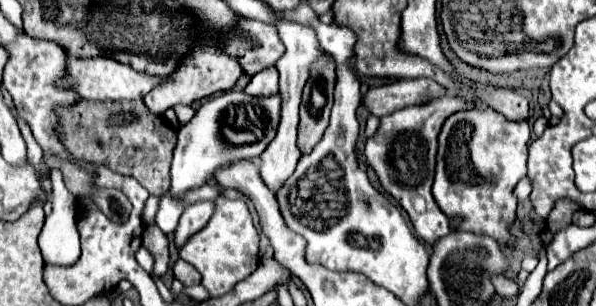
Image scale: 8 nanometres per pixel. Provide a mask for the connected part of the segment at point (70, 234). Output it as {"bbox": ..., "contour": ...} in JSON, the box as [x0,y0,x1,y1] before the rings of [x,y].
{"bbox":[39,169,81,265],"contour":[[[51,169],[53,213],[45,219],[39,247],[46,264],[73,265],[81,254],[80,236],[75,229],[75,197],[67,191],[59,169]]]}

